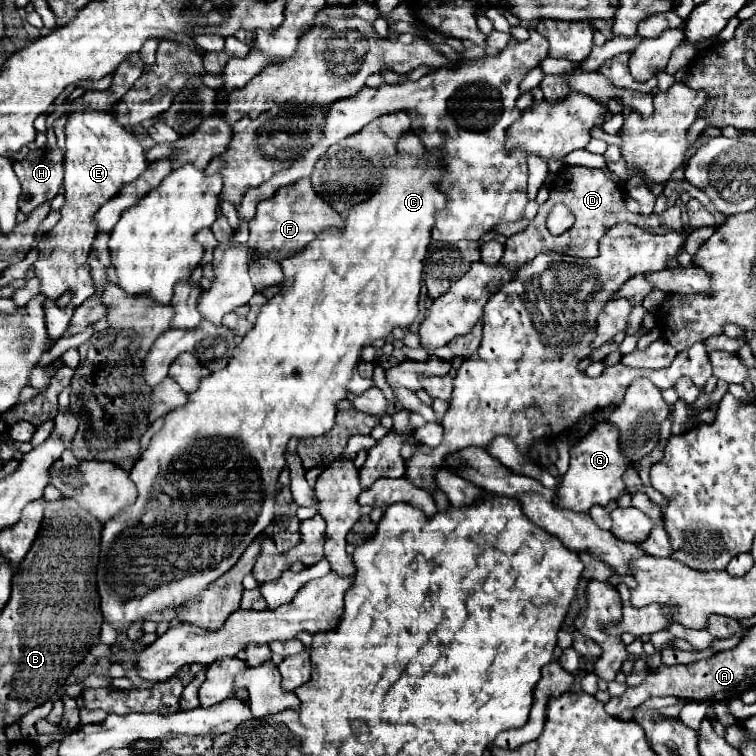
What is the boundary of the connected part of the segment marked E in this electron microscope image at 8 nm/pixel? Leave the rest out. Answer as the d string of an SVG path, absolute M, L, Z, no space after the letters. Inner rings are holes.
M84 111L84 113L72 113L68 117L68 123L66 123L66 157L64 157L64 197L66 197L66 203L60 209L62 219L46 235L46 239L38 243L40 255L38 255L38 261L34 263L36 277L40 279L40 293L44 295L46 329L48 329L48 337L52 339L52 343L56 343L66 333L66 327L70 323L70 317L72 317L74 309L80 307L86 299L94 297L94 293L96 293L96 287L94 287L94 281L90 279L90 267L87 263L90 247L92 247L97 235L97 227L94 221L96 211L108 199L112 199L126 183L136 181L144 169L146 169L146 163L144 163L142 145L138 143L134 133L126 131L122 125L116 123L114 113ZM64 293L70 293L70 301L68 301L66 309L60 309L58 299Z

